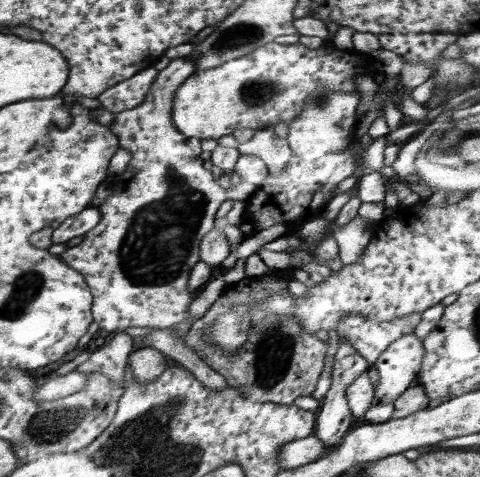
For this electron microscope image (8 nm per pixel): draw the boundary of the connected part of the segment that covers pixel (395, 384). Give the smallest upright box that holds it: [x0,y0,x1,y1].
[371,334,423,406]

